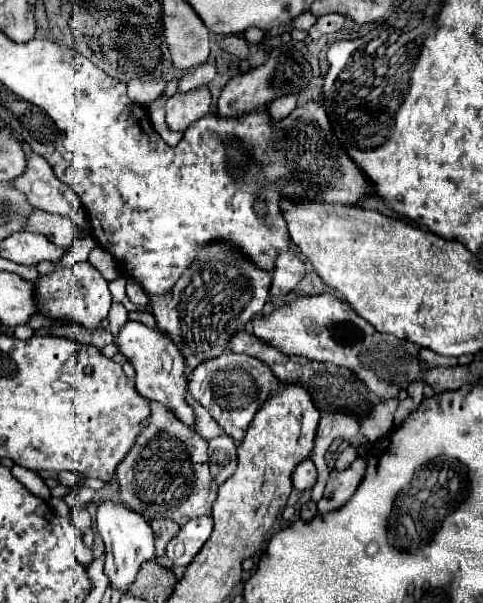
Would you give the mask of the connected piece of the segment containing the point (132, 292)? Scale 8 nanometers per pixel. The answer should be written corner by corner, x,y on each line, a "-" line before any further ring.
127,277
127,297
129,297
131,303
135,303
141,309
149,307
149,299
145,297
143,289
139,287
139,283
135,279
131,279
131,277

